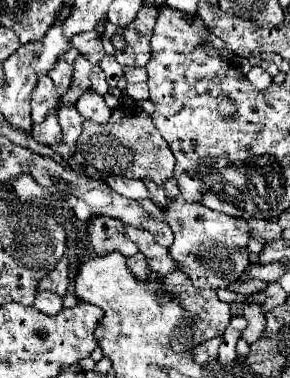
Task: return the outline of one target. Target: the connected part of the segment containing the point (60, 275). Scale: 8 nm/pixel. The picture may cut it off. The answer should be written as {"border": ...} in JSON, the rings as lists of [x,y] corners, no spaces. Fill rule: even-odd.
{"border":[[[64,259],[56,265],[56,269],[48,277],[44,277],[44,281],[38,283],[38,291],[54,291],[58,295],[66,295],[70,285],[68,273],[70,273],[70,261]]]}

